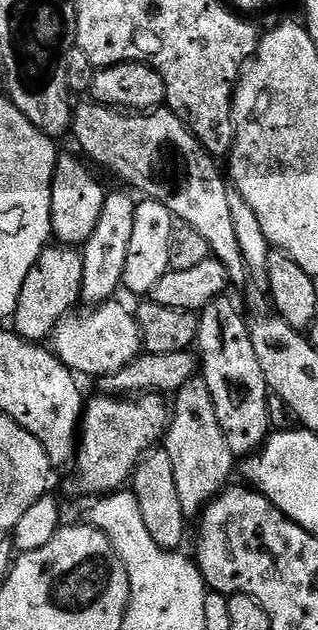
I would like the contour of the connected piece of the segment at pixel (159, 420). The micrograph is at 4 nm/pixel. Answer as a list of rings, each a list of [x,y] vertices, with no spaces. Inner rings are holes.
[[[108,393],[101,396],[101,399],[87,400],[78,428],[80,491],[91,497],[121,490],[131,480],[144,454],[165,438],[170,422],[170,403],[163,394],[144,393],[137,399],[113,397]]]

